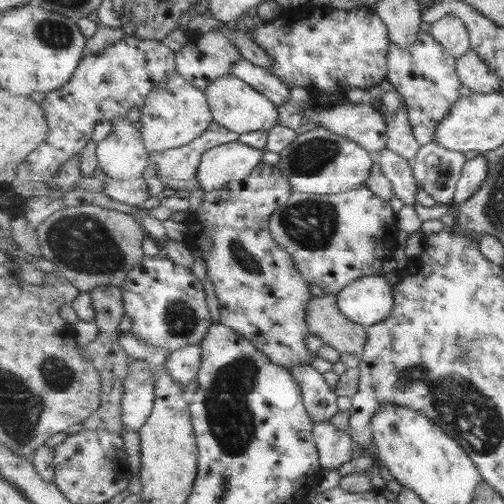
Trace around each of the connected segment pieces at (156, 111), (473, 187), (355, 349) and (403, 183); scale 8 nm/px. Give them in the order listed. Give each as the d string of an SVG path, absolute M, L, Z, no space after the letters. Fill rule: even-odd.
M179 71L171 72L163 83L155 86L140 110L139 127L149 154L181 148L203 135L214 122L206 92L187 81Z
M482 154L468 160L462 170L462 178L459 180L454 202L459 206L471 199L487 181L489 177L489 160Z
M326 293L309 299L307 324L313 335L318 336L323 343L339 349L339 352L360 357L368 343L366 327L349 319L341 311L337 295Z
M389 148L381 150L376 159L381 165L383 175L389 178L396 199L407 205L415 204L417 181L414 178L413 162L399 156L397 152Z

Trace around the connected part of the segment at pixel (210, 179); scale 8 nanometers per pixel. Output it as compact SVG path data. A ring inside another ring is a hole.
M239 141L223 144L202 157L197 180L205 192L215 191L231 182L246 180L262 163L263 149Z

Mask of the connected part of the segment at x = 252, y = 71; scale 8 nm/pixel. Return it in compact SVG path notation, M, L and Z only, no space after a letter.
M247 59L237 62L231 70L231 74L247 81L253 88L265 93L279 107L291 100L291 88L285 85L281 77L271 73L266 68L255 66Z

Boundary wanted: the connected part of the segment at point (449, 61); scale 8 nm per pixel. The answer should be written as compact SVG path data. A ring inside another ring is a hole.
M419 31L419 38L409 47L401 47L391 41L388 62L388 79L405 99L417 141L421 146L436 142L438 127L450 116L453 104L461 98L463 83L458 73L457 58L431 32Z

